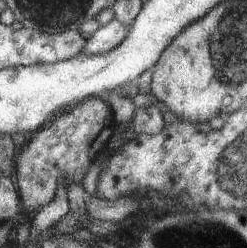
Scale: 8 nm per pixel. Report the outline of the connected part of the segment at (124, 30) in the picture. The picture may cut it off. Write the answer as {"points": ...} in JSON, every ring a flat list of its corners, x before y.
{"points":[[115,19,88,37,83,55,106,55,121,46,131,34,132,25,124,25]]}

